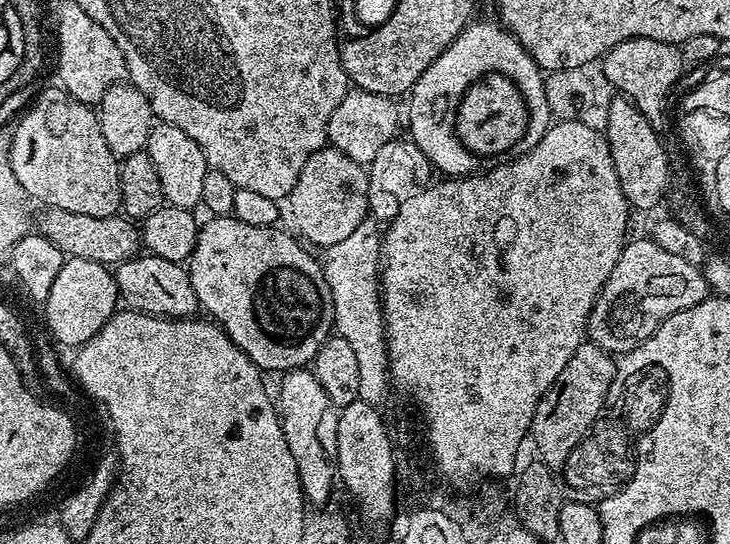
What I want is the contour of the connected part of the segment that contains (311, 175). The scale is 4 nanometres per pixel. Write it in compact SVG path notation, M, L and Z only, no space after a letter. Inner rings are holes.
M325 146L315 151L302 166L294 190L288 199L292 218L298 228L297 233L309 244L325 248L337 242L342 242L347 235L352 234L369 215L367 196L367 169L353 159L347 158L337 148Z

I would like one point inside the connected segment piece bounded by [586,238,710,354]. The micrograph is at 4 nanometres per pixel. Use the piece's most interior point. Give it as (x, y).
(648, 284)

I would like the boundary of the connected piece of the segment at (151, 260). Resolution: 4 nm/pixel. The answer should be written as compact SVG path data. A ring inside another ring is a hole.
M137 254L131 260L115 265L116 290L121 301L124 300L133 312L144 312L147 316L165 318L188 318L197 311L194 286L190 286L188 269L184 264L166 262L151 254Z

